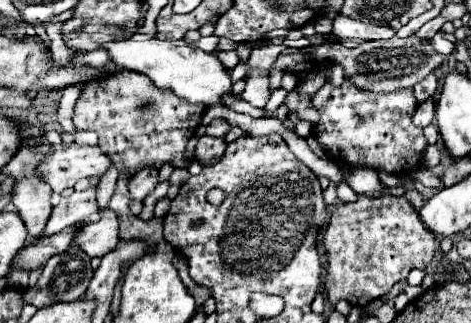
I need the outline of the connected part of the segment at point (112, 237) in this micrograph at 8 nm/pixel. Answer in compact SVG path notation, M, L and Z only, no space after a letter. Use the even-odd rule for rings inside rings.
M105 209L107 215L103 215L97 223L89 223L81 229L81 235L75 239L75 243L89 255L89 257L103 257L109 253L109 249L115 249L119 241L119 223L117 215L111 209Z

